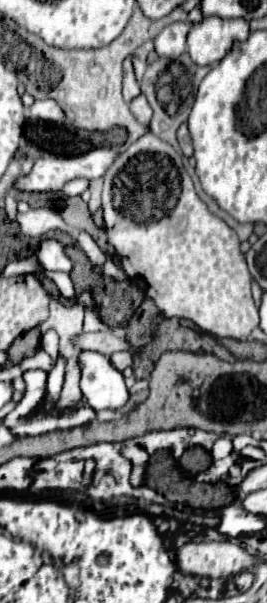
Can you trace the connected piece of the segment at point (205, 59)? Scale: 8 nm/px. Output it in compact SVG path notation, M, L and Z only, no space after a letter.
M219 16L203 18L201 22L193 24L187 46L189 56L199 66L215 66L237 42L247 40L249 36L249 22L231 18L223 20Z

